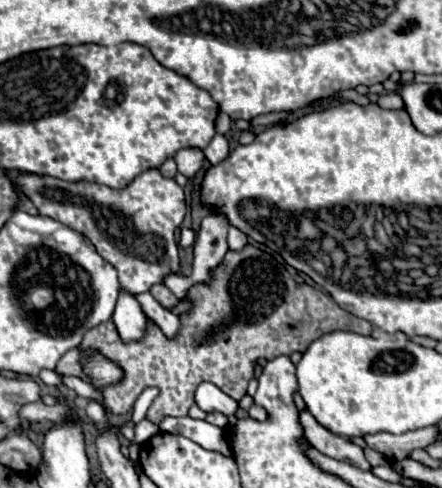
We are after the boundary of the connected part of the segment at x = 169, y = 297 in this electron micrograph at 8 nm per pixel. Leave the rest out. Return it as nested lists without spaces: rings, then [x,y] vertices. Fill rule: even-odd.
[[[164,283],[154,285],[154,287],[150,289],[150,293],[152,293],[152,295],[156,297],[156,301],[158,301],[160,305],[164,305],[164,307],[172,307],[172,305],[178,303],[178,297],[176,297],[168,287],[164,287]]]

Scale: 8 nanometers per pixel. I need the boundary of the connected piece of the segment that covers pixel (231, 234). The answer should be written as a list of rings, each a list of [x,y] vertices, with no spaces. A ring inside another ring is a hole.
[[[230,226],[228,229],[227,242],[229,249],[240,251],[248,244],[248,238],[239,229]]]

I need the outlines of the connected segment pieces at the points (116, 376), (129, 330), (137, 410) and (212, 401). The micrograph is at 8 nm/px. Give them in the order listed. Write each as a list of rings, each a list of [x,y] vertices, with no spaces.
[[[86,351],[82,353],[82,359],[84,359],[84,365],[86,365],[86,373],[92,377],[92,385],[96,389],[102,389],[104,385],[110,385],[110,383],[118,383],[122,379],[122,369],[108,361],[106,357],[98,355],[96,351]]]
[[[120,289],[112,313],[112,323],[116,327],[118,337],[122,337],[124,343],[130,343],[130,341],[142,341],[150,319],[146,317],[146,313],[142,313],[142,305],[138,305],[138,299],[132,293]]]
[[[148,387],[137,398],[132,413],[132,421],[134,424],[139,423],[146,417],[146,413],[152,401],[159,395],[159,389],[155,387]]]
[[[200,383],[196,389],[196,405],[206,411],[220,411],[224,415],[232,415],[238,409],[238,403],[228,397],[226,393],[222,393],[214,383]]]

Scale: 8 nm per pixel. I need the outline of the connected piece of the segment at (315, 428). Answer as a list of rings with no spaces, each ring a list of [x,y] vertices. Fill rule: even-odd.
[[[300,411],[300,425],[304,429],[306,441],[310,445],[314,445],[318,451],[322,451],[324,455],[334,457],[338,461],[346,461],[358,469],[364,469],[364,471],[370,469],[370,463],[364,459],[364,451],[356,443],[330,433],[308,411]]]

